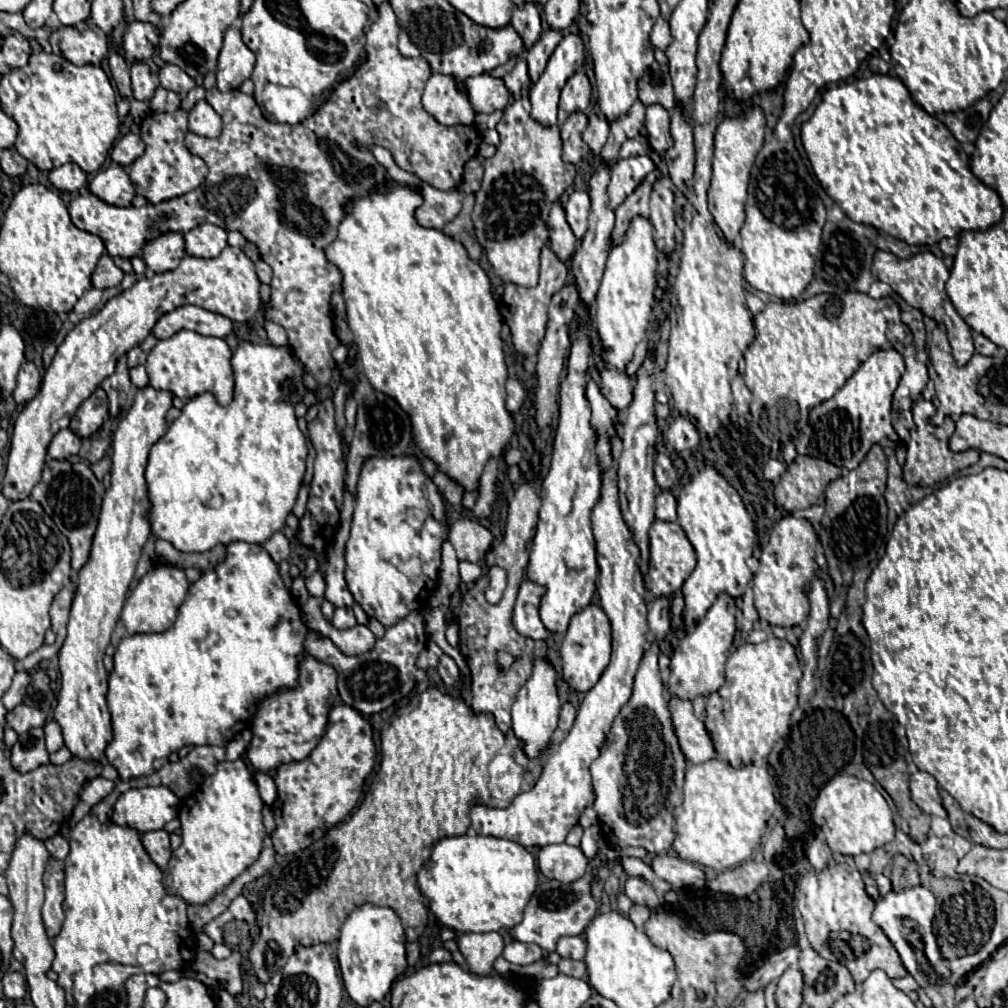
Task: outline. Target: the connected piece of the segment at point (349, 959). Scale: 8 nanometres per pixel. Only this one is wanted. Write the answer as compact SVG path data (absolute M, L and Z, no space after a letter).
M363 904L357 906L347 920L341 924L337 940L337 960L343 976L343 984L351 1000L359 1006L369 1006L371 1002L381 1002L397 976L407 968L405 952L405 930L401 926L395 910L387 906Z

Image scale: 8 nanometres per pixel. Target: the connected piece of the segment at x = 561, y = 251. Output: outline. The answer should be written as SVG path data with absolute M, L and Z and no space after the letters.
M557 198L553 202L553 208L549 212L549 220L547 220L547 226L549 226L549 242L551 242L551 248L553 252L565 262L571 258L571 254L575 252L577 248L577 238L573 236L567 220L565 220L565 210L563 210L563 202L561 198Z

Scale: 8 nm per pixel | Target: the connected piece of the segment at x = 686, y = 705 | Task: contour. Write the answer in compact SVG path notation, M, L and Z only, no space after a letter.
M671 694L669 710L671 710L671 720L673 720L673 730L685 758L693 764L715 758L717 754L713 752L713 742L709 740L709 734L705 732L703 722L693 714L691 702L681 700L675 694Z

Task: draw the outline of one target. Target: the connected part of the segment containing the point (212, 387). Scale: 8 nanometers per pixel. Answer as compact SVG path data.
M181 330L167 340L159 340L149 352L145 362L149 384L155 390L167 390L173 396L185 400L201 392L213 392L219 404L229 404L233 400L235 376L231 368L231 350L223 338L207 338L197 332Z

